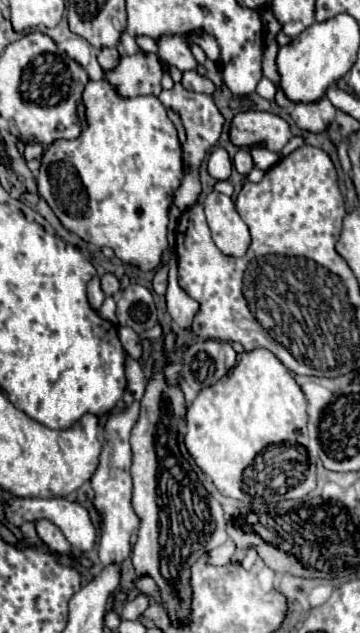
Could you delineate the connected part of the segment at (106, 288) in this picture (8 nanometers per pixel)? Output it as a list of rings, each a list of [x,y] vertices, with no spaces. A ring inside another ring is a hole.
[[[105,273],[105,275],[101,277],[101,289],[103,289],[105,295],[115,295],[115,293],[119,291],[119,281],[117,281],[117,277],[111,275],[111,273]]]

